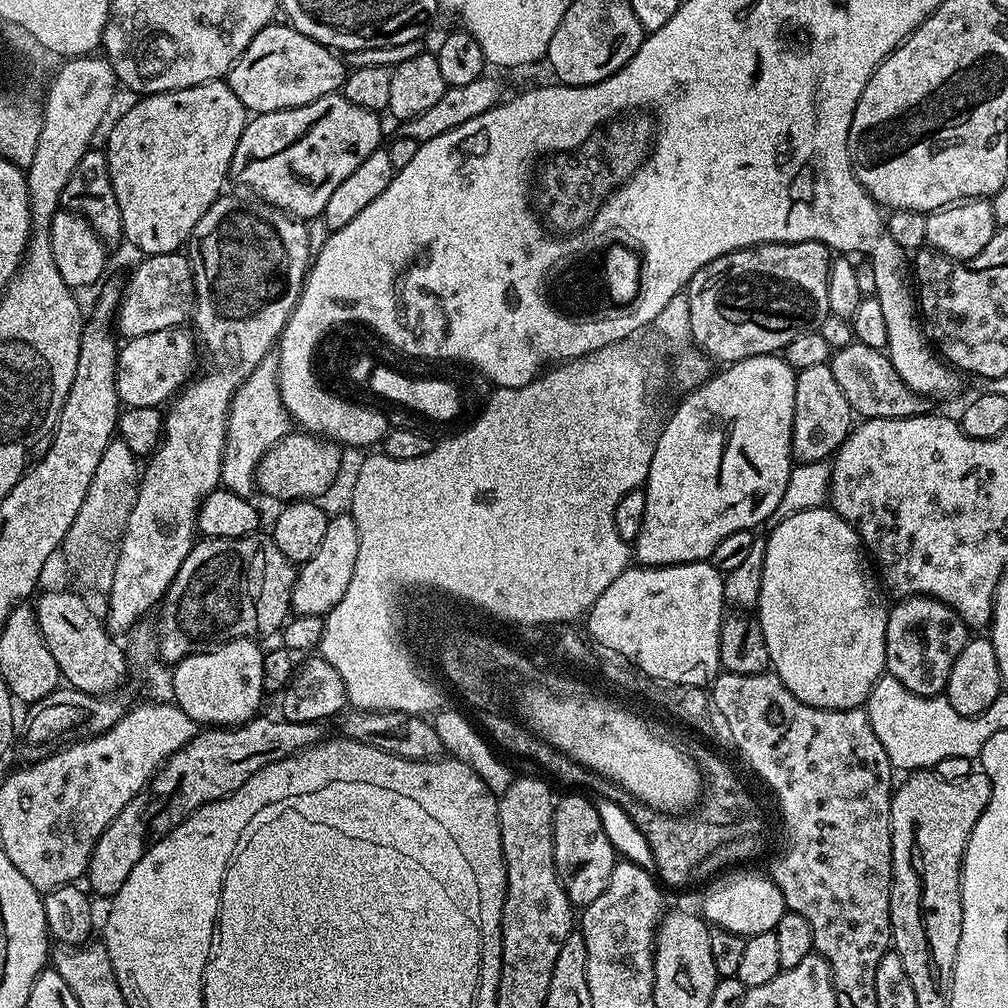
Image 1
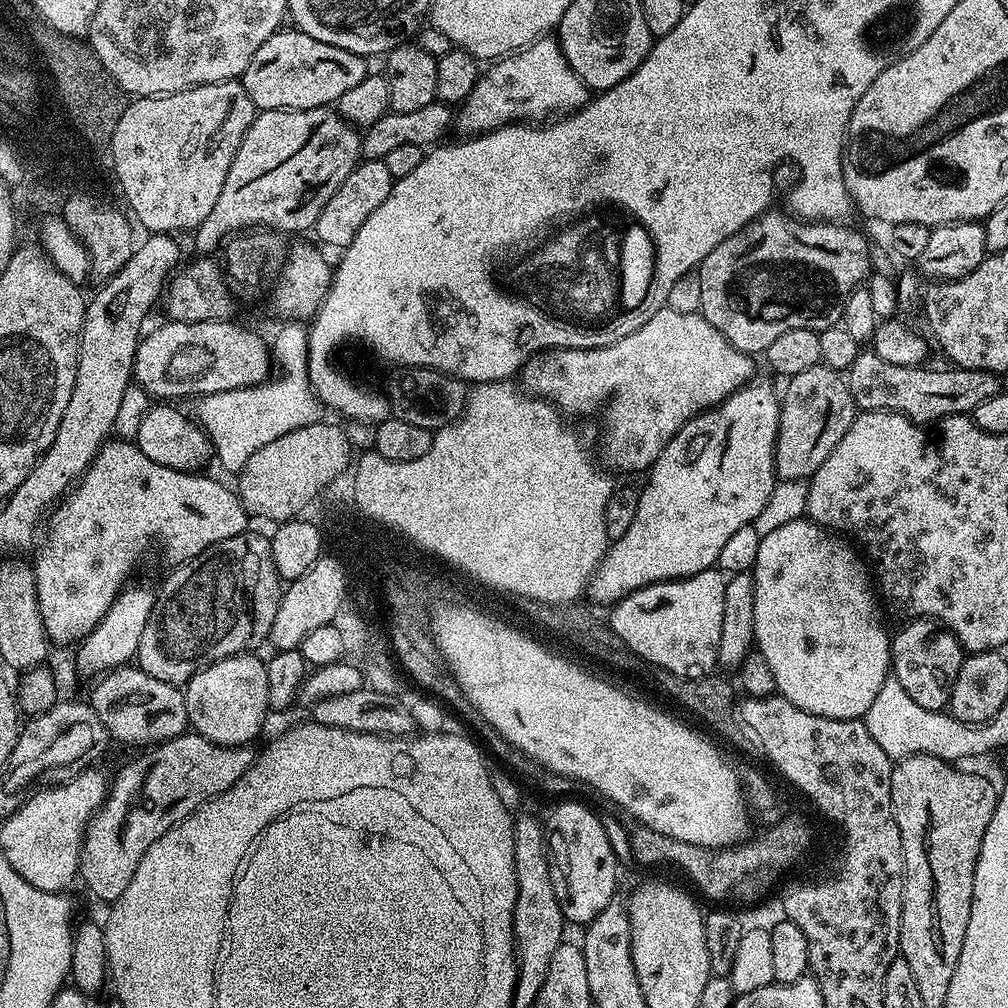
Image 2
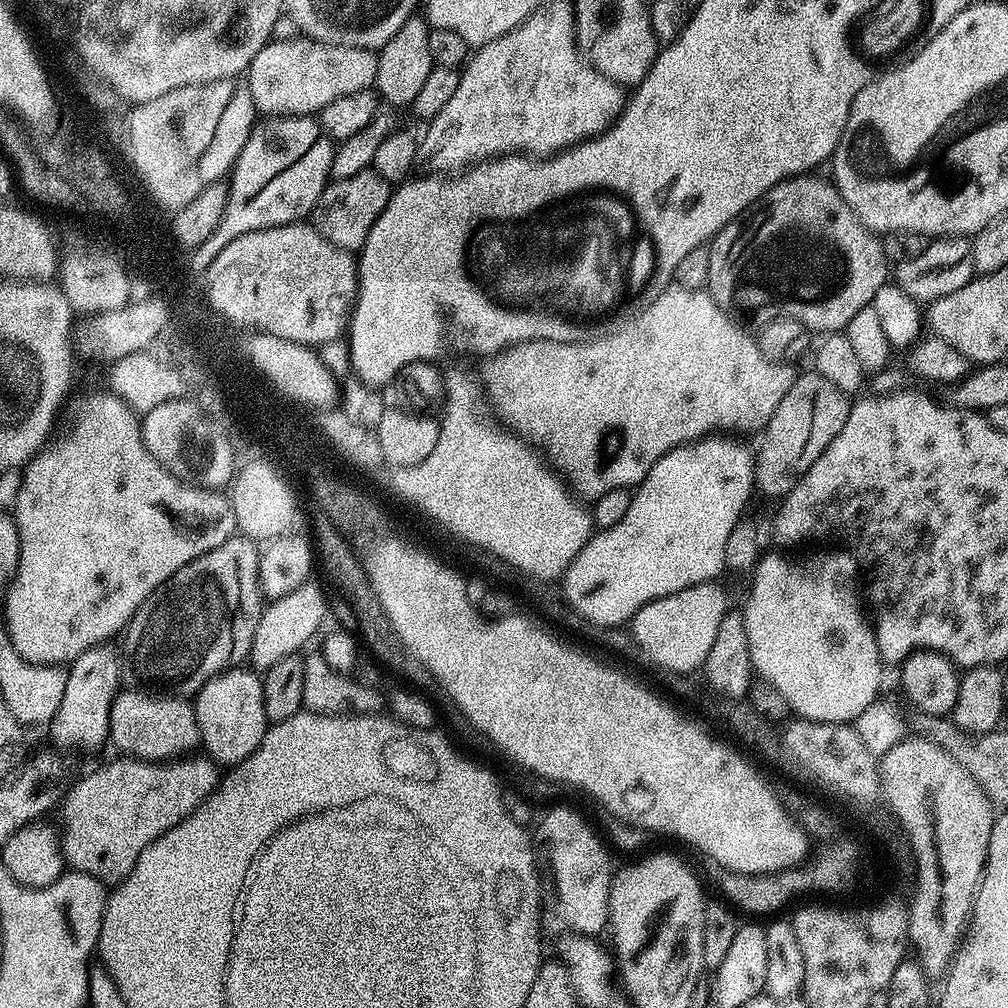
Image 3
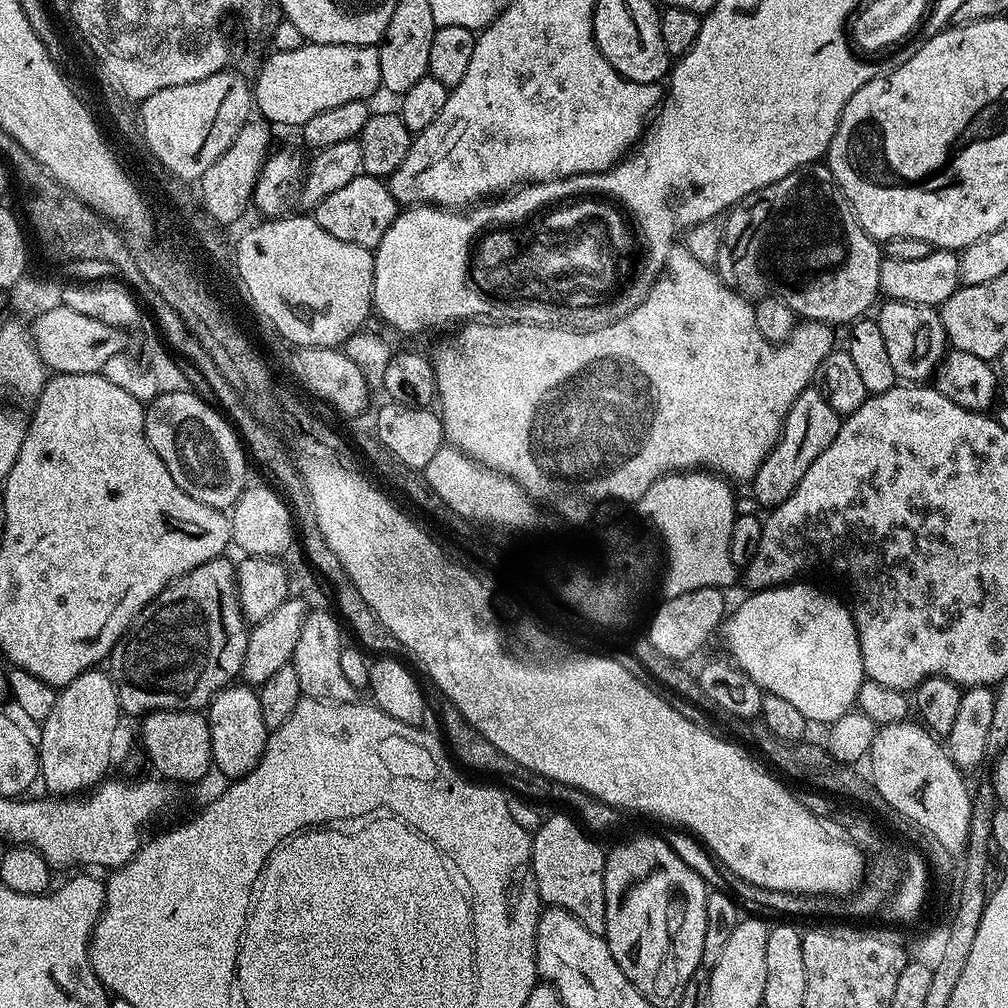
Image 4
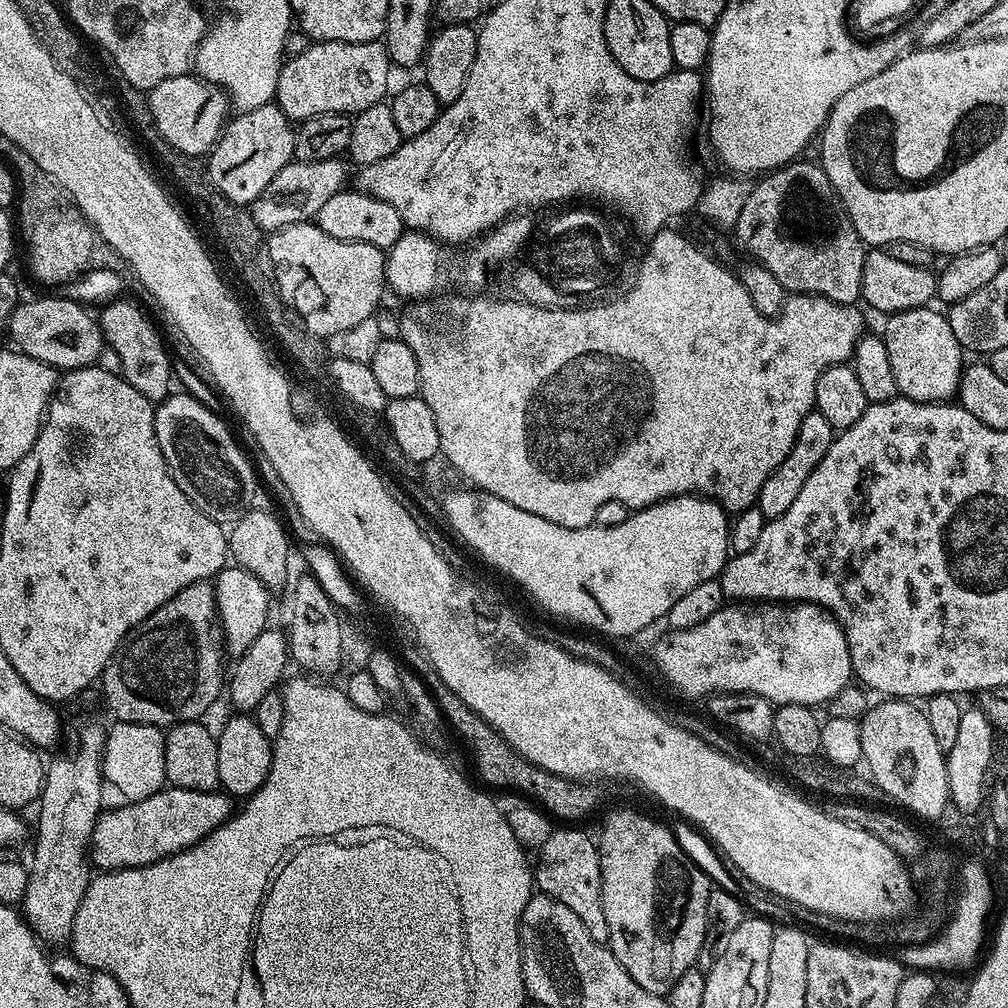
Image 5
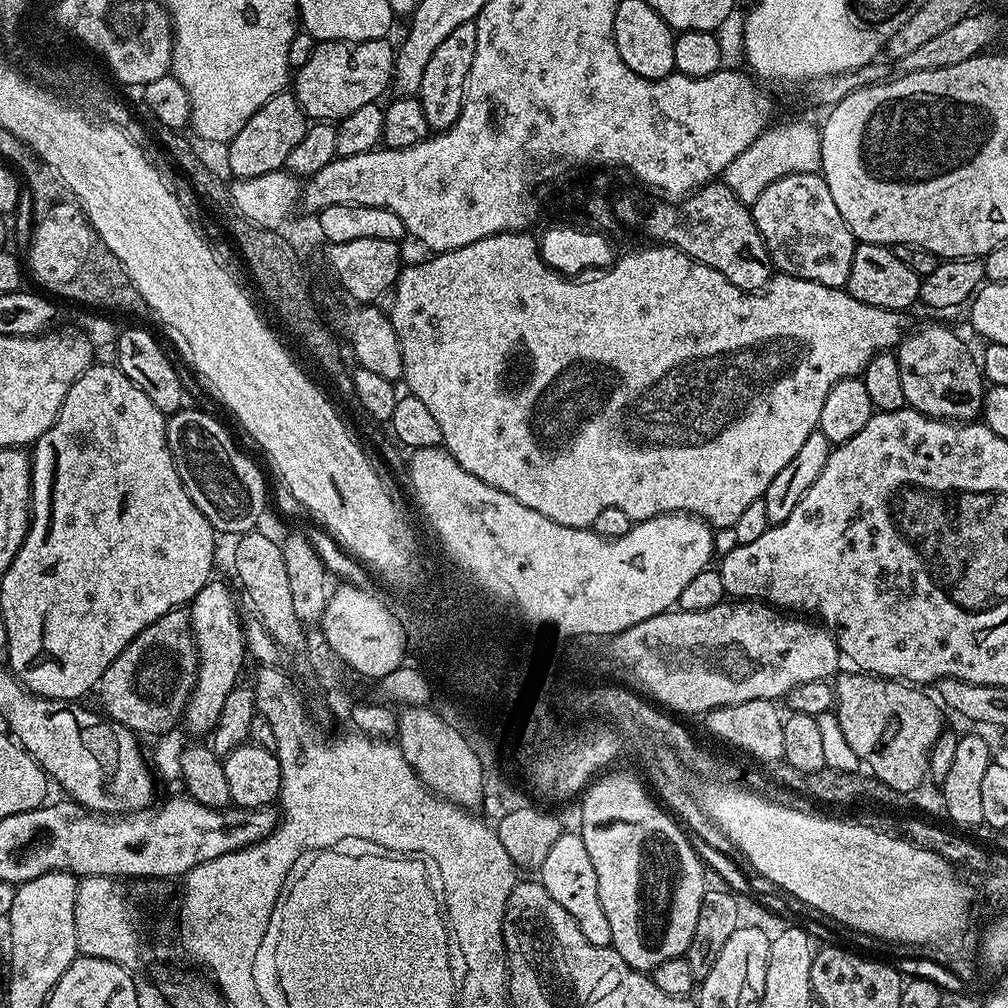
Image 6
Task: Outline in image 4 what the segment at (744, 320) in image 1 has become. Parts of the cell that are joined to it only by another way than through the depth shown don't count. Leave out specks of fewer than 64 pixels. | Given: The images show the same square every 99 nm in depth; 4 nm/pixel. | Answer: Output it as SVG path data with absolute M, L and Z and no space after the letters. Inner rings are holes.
M827 163L808 164L786 174L786 178L778 178L778 182L752 192L727 213L723 225L722 250L718 250L714 267L725 286L735 288L745 298L771 294L786 302L786 306L804 320L823 320L833 326L848 326L861 319L867 313L864 311L872 303L877 303L876 296L881 295L881 245L852 215L852 209L836 187Z

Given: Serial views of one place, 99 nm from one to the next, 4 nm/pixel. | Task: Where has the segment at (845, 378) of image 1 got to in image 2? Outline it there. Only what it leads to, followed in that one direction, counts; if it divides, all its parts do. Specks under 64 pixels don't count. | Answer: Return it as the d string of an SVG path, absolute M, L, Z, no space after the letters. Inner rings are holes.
M872 350L861 351L858 358L846 369L846 379L848 389L854 398L857 409L866 412L901 412L915 424L921 426L932 426L937 422L946 419L948 416L962 416L970 414L978 406L978 402L986 402L998 390L997 373L983 372L973 368L958 368L947 366L940 368L937 372L931 372L928 366L911 368L910 366L894 366L893 363L886 362Z

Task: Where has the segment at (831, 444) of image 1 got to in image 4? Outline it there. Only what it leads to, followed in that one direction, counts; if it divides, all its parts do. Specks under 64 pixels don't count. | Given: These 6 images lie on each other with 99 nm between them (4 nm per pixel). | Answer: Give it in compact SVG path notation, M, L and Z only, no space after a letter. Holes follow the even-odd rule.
M810 386L798 398L794 398L794 406L784 419L784 425L780 431L780 437L775 446L766 454L762 466L758 466L758 474L750 481L752 496L764 507L764 510L771 510L778 507L802 482L802 474L810 470L814 458L834 442L834 434L838 434L842 417L830 406L830 402L824 397L819 387Z

